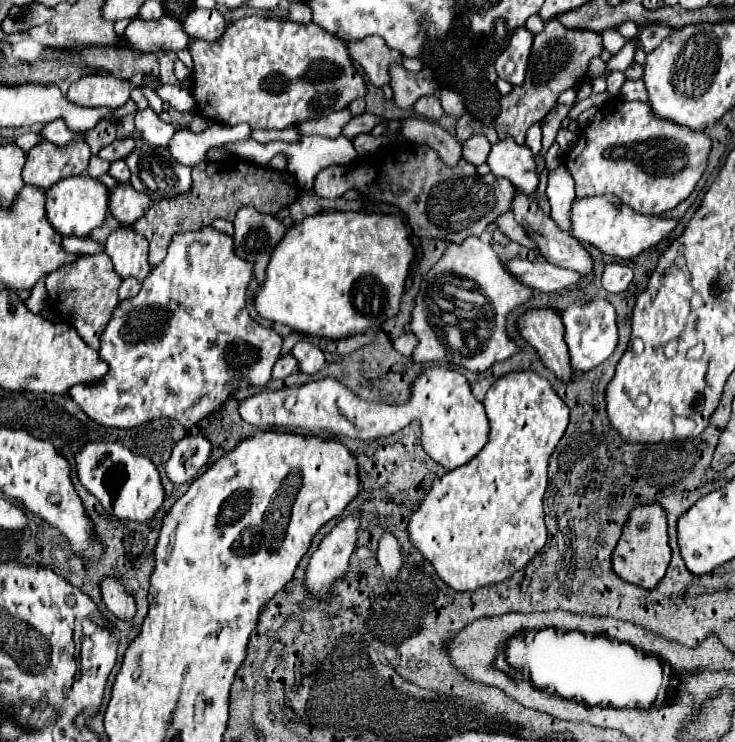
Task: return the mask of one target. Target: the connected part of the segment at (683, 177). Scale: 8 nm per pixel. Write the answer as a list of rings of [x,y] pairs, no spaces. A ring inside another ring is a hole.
[[[616,97],[598,109],[594,121],[582,131],[580,143],[562,161],[574,177],[578,199],[616,195],[632,211],[658,217],[674,209],[696,189],[706,171],[710,149],[712,139],[704,131],[664,121],[652,115],[648,103]]]

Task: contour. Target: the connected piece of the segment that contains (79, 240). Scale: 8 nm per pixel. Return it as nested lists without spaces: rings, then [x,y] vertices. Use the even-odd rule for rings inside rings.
[[[64,237],[62,247],[66,253],[74,255],[98,255],[104,251],[104,247],[90,237]]]

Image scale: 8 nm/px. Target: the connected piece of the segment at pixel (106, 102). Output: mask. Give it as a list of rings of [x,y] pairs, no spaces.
[[[92,73],[70,85],[68,99],[80,107],[116,109],[130,99],[130,83],[108,73]]]

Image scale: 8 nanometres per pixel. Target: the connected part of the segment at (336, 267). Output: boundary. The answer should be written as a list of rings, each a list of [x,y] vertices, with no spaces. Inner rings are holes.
[[[360,211],[318,213],[290,227],[274,249],[266,283],[256,293],[256,311],[268,321],[288,325],[298,333],[320,339],[344,339],[368,329],[378,329],[386,319],[398,315],[412,261],[414,247],[400,217]]]

